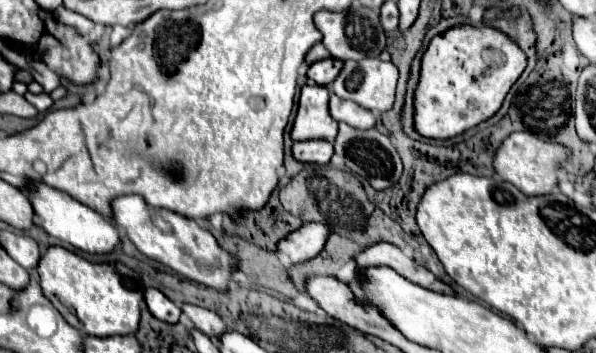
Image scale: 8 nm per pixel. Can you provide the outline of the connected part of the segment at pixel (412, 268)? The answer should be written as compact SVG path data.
M378 242L378 244L362 250L354 258L354 262L356 262L358 270L370 268L370 266L390 266L400 276L404 276L406 280L410 280L410 282L414 282L418 286L424 286L426 290L440 292L440 294L454 294L454 290L448 284L436 280L434 274L430 274L428 268L418 266L414 262L414 258L406 256L398 246L388 244L388 242Z

